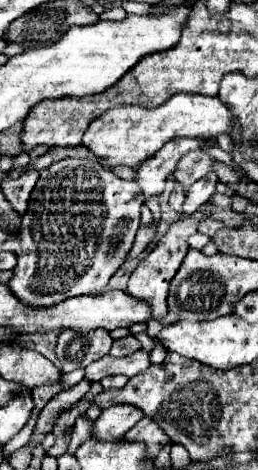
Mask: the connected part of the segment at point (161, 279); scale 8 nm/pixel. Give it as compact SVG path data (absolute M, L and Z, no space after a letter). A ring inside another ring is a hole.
M198 210L198 212L190 214L190 216L174 222L174 224L168 228L168 232L156 242L154 250L138 264L138 268L132 272L132 276L130 276L130 280L128 280L126 292L128 292L130 296L134 296L134 298L140 298L140 302L146 302L146 304L150 306L152 318L154 318L156 322L164 322L164 316L166 316L166 312L168 312L168 306L166 306L168 286L170 286L170 280L174 278L176 270L180 268L180 262L184 260L184 256L186 256L186 252L188 252L186 240L188 240L188 236L192 236L192 234L198 230L198 224L200 224L202 220L206 220L206 218L208 218L208 214Z

